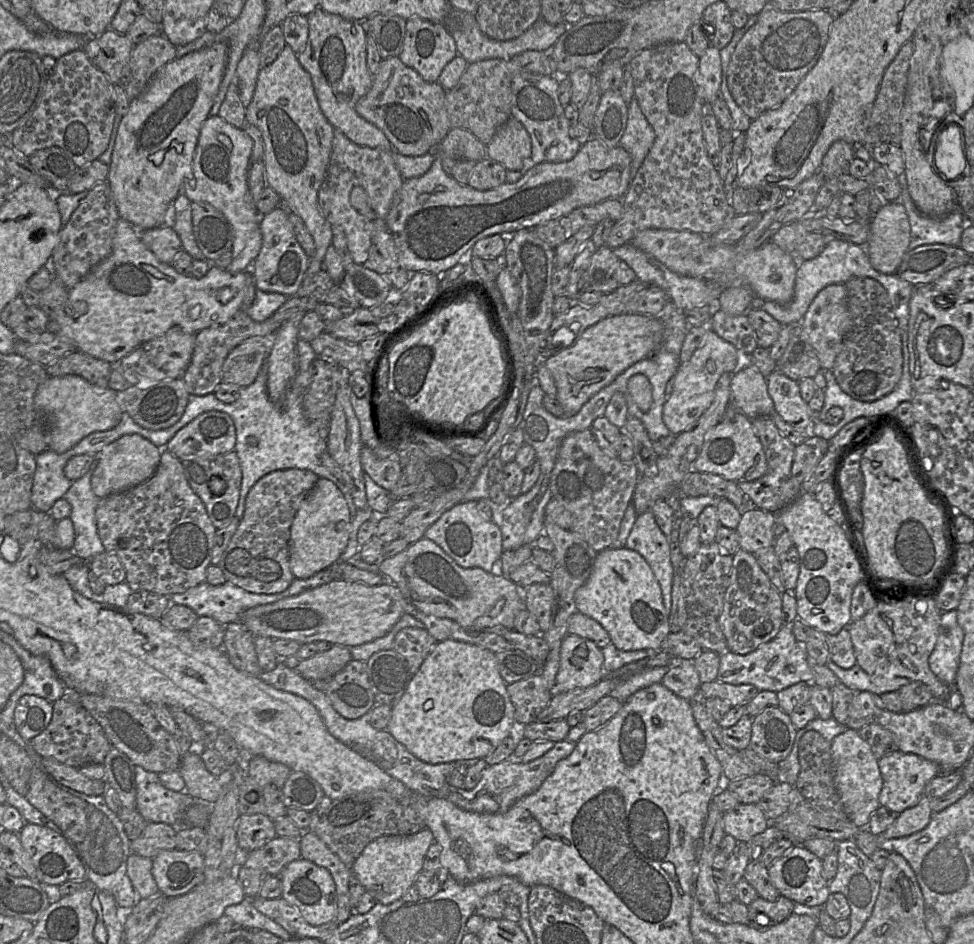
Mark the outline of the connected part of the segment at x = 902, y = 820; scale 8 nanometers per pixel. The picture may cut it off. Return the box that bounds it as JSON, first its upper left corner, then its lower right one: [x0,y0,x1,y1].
[877,795,934,848]

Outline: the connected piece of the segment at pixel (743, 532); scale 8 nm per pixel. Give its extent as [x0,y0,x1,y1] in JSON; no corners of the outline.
[735,505,776,553]

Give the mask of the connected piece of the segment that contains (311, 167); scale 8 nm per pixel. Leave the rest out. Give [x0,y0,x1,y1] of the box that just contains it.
[246,44,335,296]

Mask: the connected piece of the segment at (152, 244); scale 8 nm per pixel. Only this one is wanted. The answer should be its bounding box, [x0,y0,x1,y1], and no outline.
[139,226,182,264]

